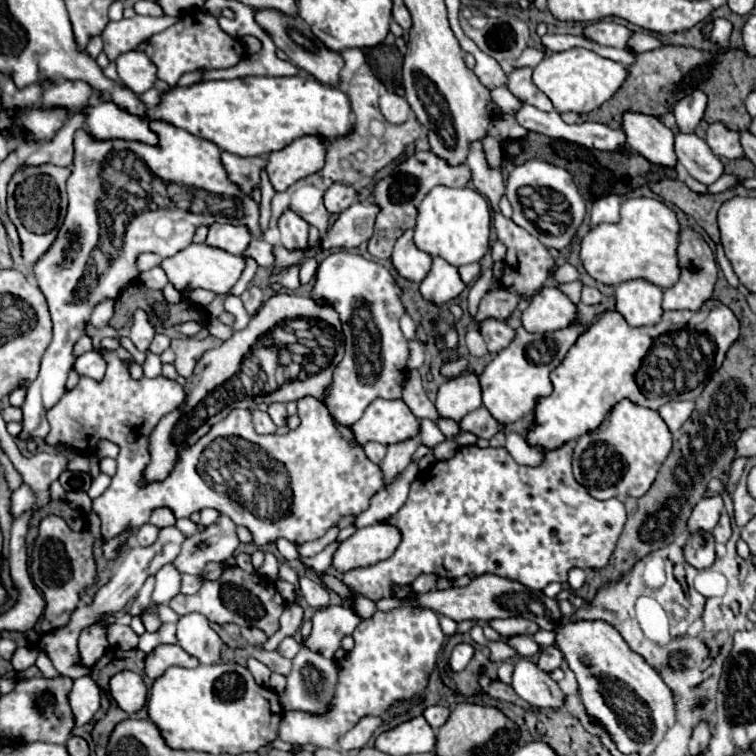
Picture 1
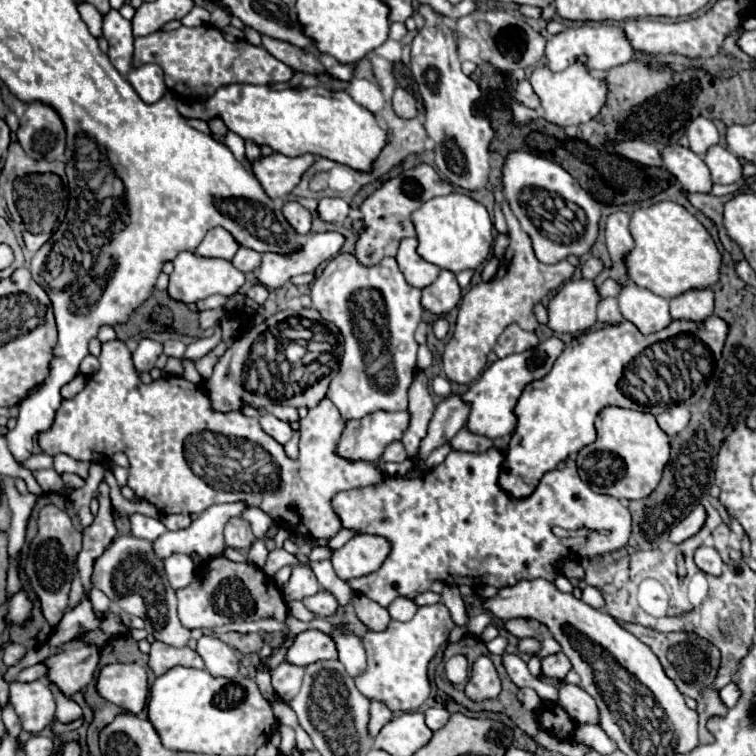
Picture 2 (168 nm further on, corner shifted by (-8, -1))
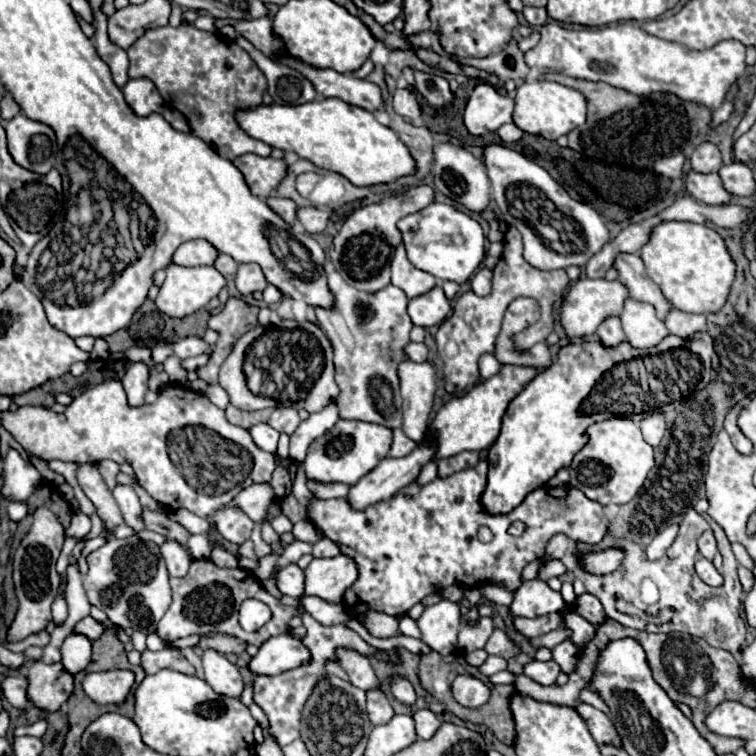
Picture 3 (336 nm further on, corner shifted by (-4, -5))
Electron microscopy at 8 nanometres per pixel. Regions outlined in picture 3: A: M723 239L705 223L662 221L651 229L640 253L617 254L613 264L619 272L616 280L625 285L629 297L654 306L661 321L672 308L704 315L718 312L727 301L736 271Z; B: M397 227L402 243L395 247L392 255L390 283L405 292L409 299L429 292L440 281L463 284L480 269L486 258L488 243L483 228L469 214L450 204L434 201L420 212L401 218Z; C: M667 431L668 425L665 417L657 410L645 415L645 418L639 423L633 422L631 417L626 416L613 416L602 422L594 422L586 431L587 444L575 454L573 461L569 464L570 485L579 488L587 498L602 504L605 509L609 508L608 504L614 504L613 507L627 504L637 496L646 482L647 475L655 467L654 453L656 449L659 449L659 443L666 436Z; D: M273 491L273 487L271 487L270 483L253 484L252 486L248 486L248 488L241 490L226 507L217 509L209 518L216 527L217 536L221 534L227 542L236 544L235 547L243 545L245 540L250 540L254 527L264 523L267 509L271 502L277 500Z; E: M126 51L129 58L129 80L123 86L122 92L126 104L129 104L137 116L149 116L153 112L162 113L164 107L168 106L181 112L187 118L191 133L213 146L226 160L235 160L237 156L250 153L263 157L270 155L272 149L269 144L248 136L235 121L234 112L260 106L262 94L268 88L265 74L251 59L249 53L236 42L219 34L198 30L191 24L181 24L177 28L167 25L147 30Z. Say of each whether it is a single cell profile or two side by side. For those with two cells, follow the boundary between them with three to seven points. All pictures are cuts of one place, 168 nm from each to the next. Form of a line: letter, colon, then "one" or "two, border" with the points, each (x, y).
A: two, border (640, 253), (639, 257), (643, 263), (646, 275), (658, 287), (672, 307)
B: two, border (403, 243), (408, 259), (416, 267), (422, 271), (428, 271), (439, 281)
C: two, border (638, 423), (637, 426), (642, 437), (656, 448)
D: two, border (227, 506), (241, 509), (256, 524)
E: two, border (129, 79), (132, 77), (147, 77), (156, 87), (165, 105)

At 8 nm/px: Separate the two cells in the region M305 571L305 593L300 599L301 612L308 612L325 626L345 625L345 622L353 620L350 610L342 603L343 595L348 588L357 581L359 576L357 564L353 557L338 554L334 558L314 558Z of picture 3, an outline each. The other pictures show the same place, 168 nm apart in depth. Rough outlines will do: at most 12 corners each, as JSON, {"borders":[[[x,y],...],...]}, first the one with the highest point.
{"borders":[[[314,558],[304,595],[342,603],[359,576],[354,558]],[[304,595],[301,612],[308,612],[325,626],[353,620],[343,603]]]}

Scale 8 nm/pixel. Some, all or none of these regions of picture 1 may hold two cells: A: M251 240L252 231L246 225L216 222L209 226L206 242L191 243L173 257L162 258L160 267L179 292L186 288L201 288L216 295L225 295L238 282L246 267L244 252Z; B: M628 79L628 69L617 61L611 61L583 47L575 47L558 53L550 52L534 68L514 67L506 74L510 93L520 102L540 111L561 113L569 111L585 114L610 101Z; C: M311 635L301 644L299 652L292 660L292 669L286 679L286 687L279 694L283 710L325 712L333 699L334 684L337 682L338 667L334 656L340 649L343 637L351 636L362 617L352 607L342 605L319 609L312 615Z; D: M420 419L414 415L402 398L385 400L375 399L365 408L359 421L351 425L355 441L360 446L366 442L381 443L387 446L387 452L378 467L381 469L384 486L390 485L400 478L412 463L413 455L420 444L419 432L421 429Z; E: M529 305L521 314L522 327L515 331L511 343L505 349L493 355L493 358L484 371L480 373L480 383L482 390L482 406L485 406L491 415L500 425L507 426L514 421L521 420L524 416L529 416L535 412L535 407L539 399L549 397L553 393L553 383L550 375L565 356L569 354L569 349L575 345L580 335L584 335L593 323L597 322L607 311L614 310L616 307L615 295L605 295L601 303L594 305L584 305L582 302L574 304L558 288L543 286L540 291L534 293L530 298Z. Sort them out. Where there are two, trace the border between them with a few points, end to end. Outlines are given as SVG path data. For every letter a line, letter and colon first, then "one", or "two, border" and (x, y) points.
A: two, border (205, 242), (224, 250), (243, 256)
B: two, border (534, 68), (531, 76), (532, 82), (550, 100), (554, 109)
C: two, border (303, 642), (314, 652), (333, 659)
D: two, border (418, 436), (407, 438), (401, 442), (394, 442), (387, 446)
E: two, border (576, 304), (574, 319), (564, 327), (540, 333), (529, 332), (522, 325)

